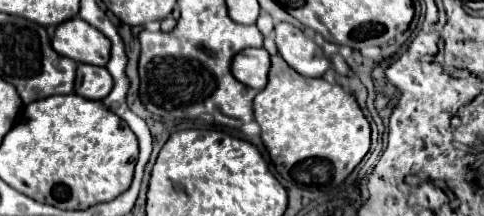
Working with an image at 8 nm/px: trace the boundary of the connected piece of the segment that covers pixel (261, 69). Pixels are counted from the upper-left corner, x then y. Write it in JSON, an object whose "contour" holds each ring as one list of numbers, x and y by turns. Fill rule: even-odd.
{"contour":[[245,48,233,58,231,66,233,76,253,88,253,90,263,90,267,84,267,74,269,74,269,54,265,48]]}

